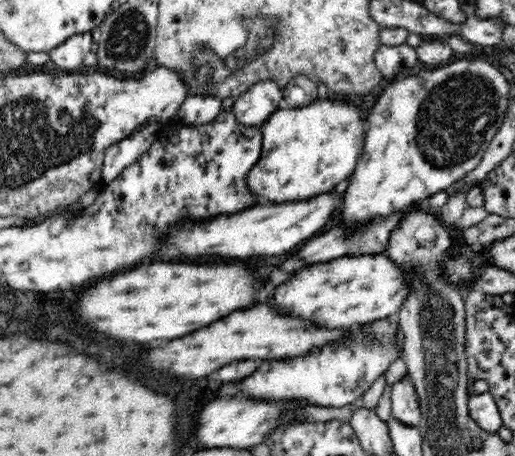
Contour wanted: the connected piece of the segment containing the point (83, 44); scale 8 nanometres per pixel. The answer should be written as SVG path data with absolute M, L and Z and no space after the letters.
M90 33L75 34L53 49L49 60L52 60L56 68L62 68L66 73L70 73L82 65L82 60L90 53L92 44Z

